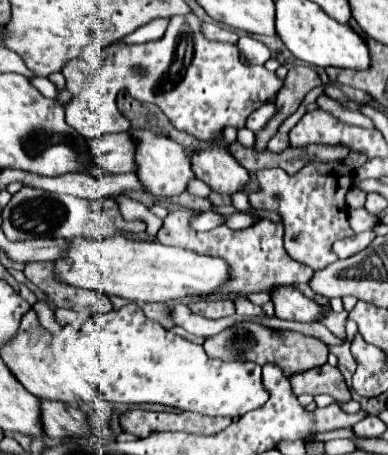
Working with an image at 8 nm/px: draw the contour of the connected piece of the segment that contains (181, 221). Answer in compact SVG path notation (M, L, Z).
M170 210L164 218L164 224L158 232L158 242L166 246L178 246L192 250L196 254L216 256L228 262L232 268L232 284L230 292L238 294L250 294L250 292L266 292L276 284L300 284L308 282L312 278L312 268L306 264L300 264L298 260L292 260L284 248L284 226L274 224L270 220L262 220L260 224L248 228L248 230L230 230L228 226L214 228L210 232L196 232L192 230L190 222L192 216L198 216L200 210Z

